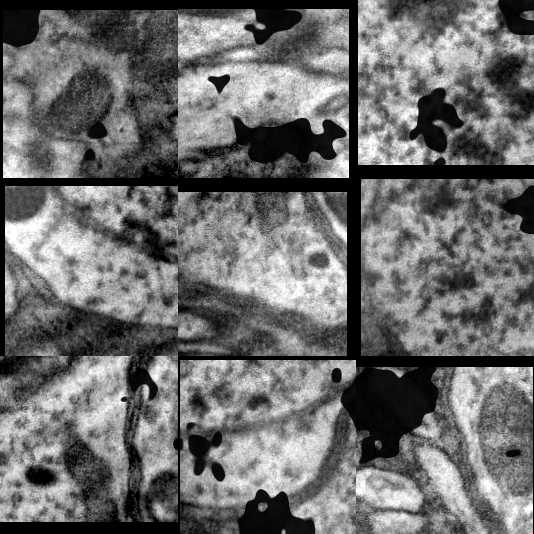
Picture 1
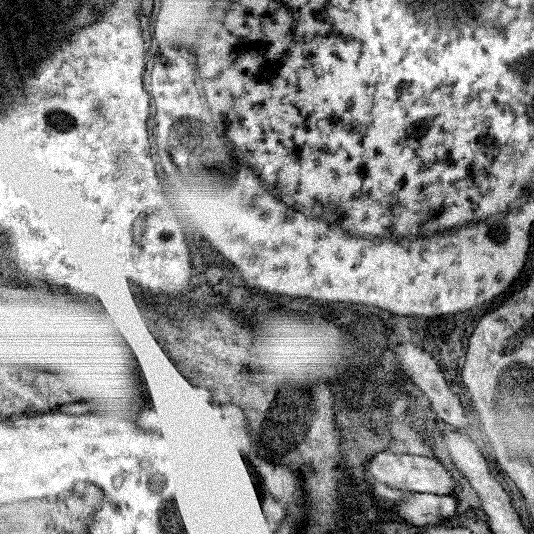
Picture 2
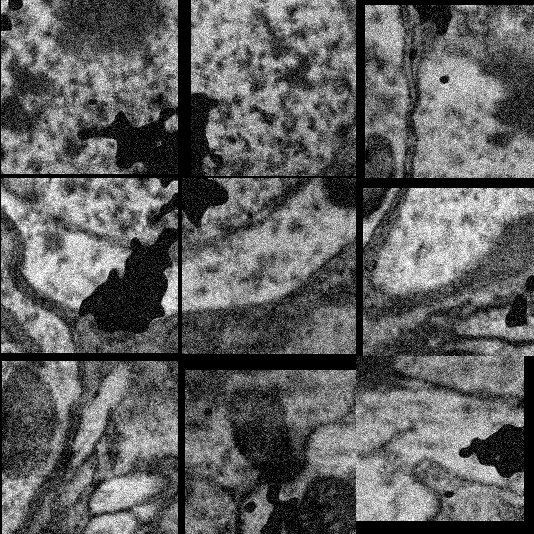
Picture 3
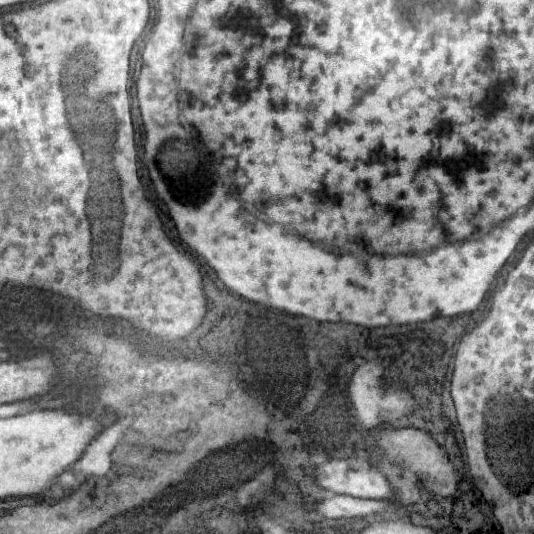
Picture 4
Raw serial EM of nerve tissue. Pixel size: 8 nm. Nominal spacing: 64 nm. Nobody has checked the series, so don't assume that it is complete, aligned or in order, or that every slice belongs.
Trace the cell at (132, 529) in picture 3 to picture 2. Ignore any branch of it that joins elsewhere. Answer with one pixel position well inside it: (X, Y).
(425, 509)

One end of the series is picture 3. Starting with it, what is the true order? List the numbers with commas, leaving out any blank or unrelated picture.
3, 2, 1, 4

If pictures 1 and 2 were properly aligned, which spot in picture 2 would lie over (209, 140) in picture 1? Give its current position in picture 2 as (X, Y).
(36, 490)

